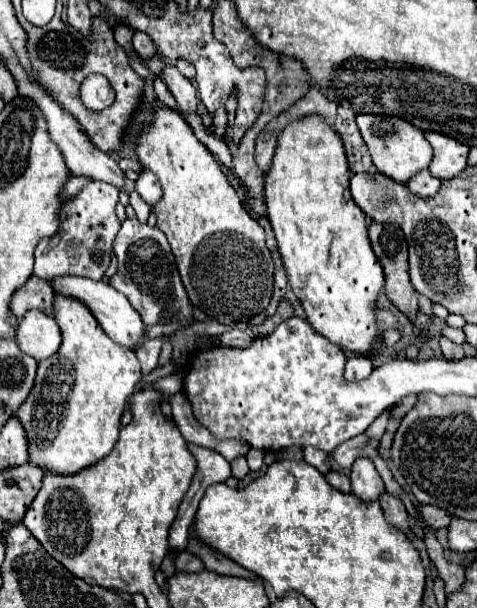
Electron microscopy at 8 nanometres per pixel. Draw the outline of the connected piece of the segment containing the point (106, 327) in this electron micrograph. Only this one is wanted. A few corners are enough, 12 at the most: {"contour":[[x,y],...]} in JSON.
{"contour":[[51,279],[57,295],[91,307],[103,331],[125,347],[143,343],[145,325],[107,281]]}

